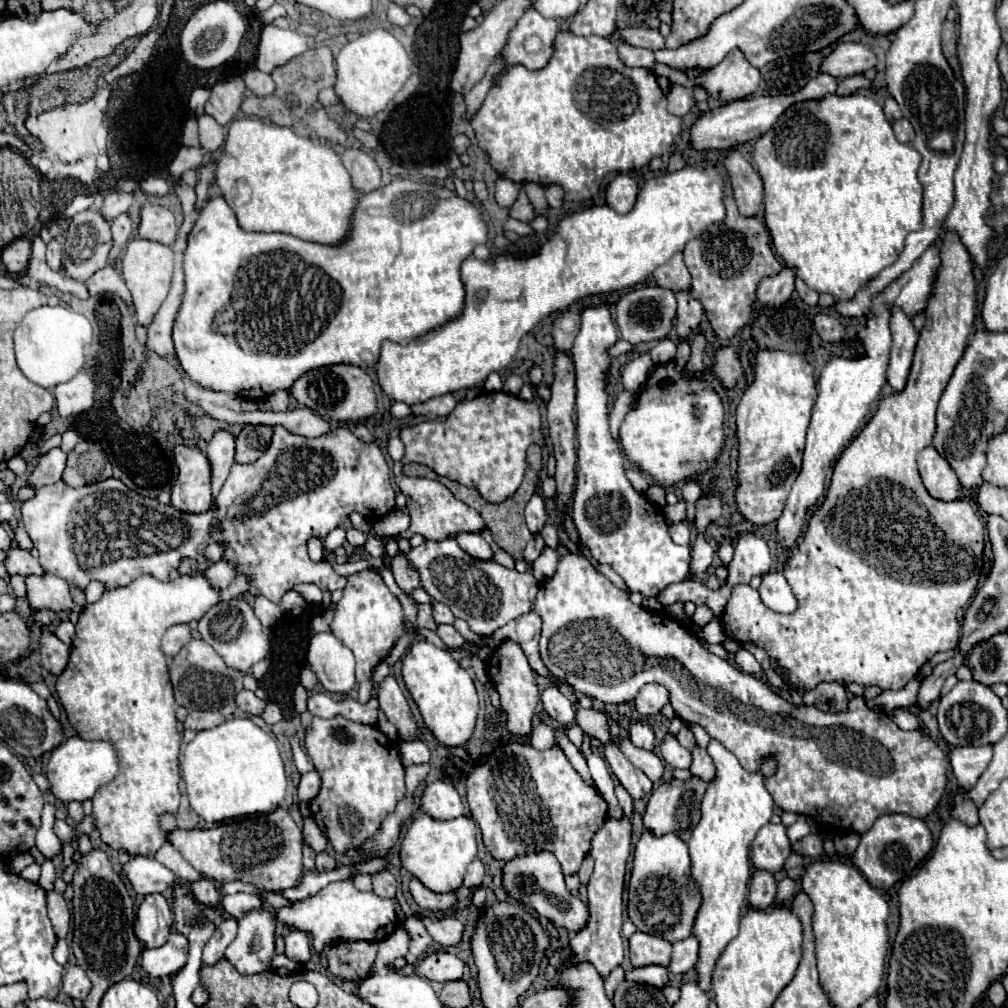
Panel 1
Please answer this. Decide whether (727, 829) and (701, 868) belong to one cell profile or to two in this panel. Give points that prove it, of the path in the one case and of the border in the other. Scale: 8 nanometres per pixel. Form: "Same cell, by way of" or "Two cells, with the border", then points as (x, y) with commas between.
Same cell, by way of (715, 848)

